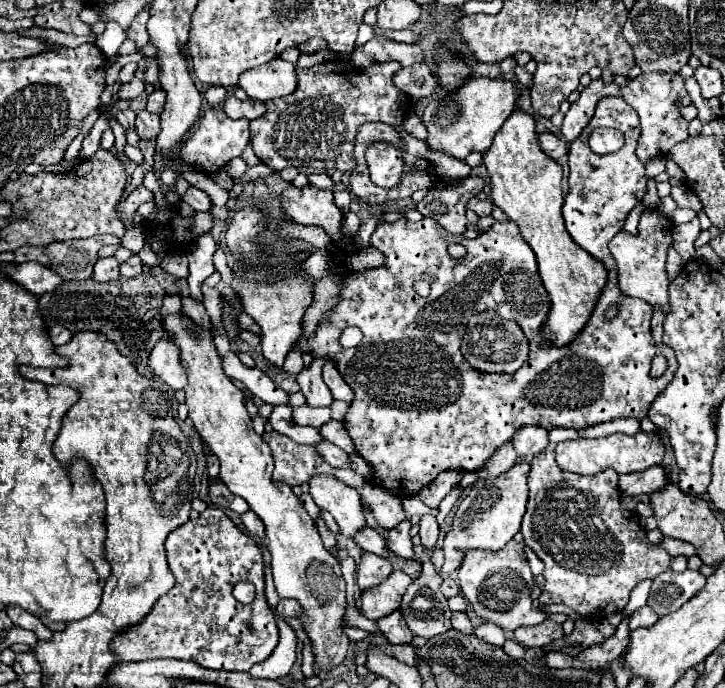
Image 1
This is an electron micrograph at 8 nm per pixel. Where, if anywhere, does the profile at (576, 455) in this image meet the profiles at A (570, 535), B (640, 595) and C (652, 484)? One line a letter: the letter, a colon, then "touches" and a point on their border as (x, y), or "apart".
A: touches (578, 472)
B: apart
C: touches (639, 471)

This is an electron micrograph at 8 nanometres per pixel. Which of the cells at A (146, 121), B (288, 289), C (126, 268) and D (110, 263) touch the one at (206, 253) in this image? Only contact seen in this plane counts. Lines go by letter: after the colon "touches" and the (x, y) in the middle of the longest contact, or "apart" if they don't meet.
A: apart
B: touches (212, 259)
C: apart
D: apart

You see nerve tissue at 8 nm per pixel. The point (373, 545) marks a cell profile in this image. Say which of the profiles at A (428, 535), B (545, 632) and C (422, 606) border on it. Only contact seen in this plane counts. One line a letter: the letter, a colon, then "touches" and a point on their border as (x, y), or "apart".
A: apart
B: apart
C: apart

